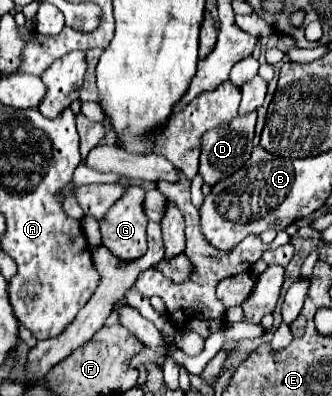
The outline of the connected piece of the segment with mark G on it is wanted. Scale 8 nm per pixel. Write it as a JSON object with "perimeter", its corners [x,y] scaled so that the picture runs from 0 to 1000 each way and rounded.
{"perimeter":[[[380,467],[373,492],[337,518],[319,548],[301,558],[301,588],[313,619],[355,654],[410,654],[440,639],[440,568],[428,467]]]}

